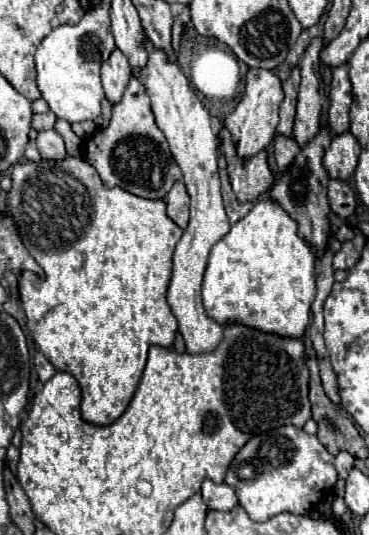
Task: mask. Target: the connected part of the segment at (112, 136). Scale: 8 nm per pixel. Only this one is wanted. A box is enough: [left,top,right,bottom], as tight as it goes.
[85,77,183,199]

